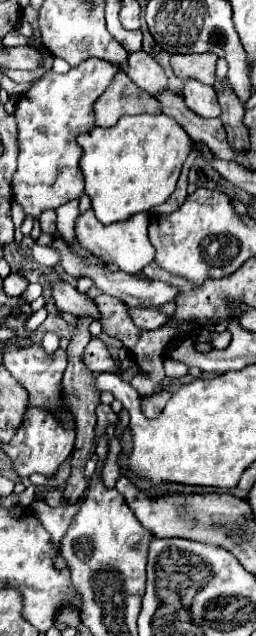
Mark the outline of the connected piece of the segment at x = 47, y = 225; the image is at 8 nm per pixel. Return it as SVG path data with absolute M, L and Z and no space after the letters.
M44 210L38 218L40 228L44 234L54 234L56 232L56 212L54 210Z

